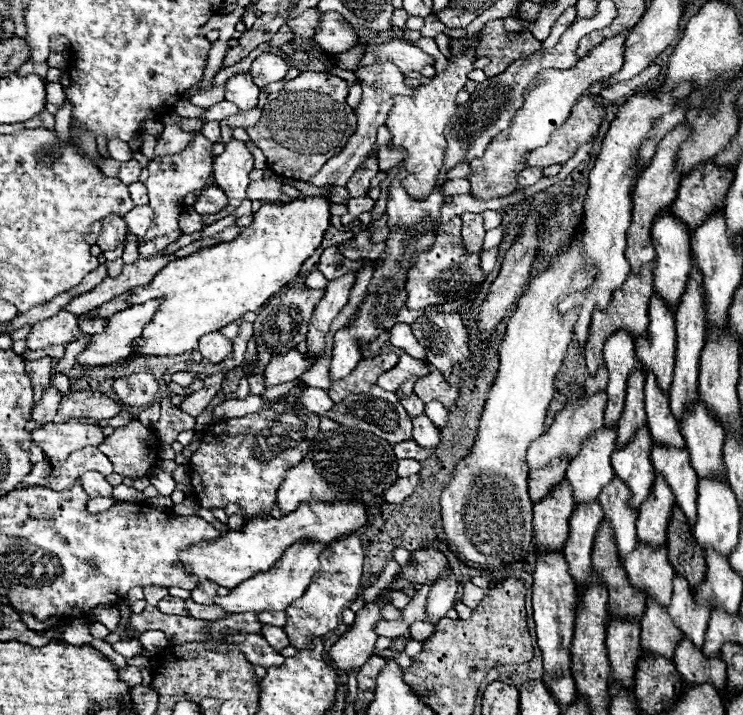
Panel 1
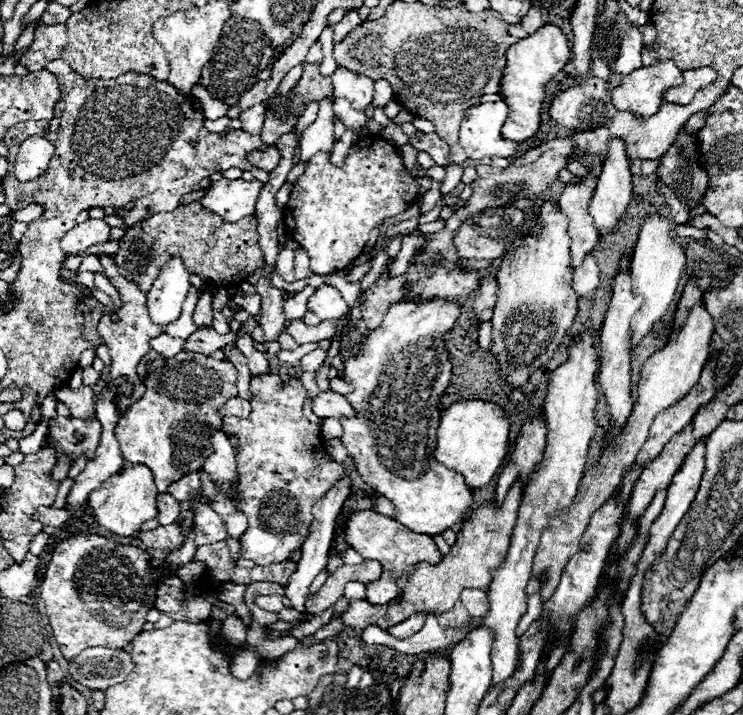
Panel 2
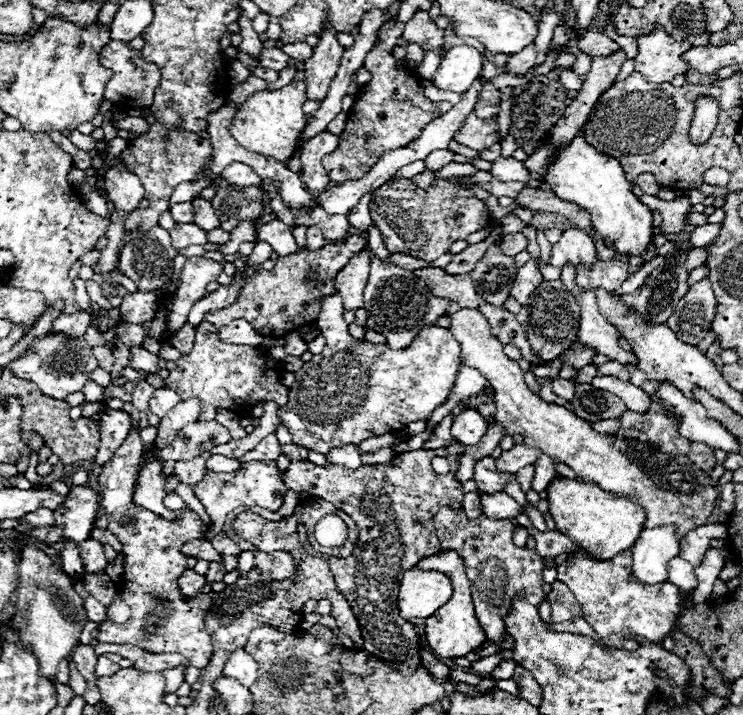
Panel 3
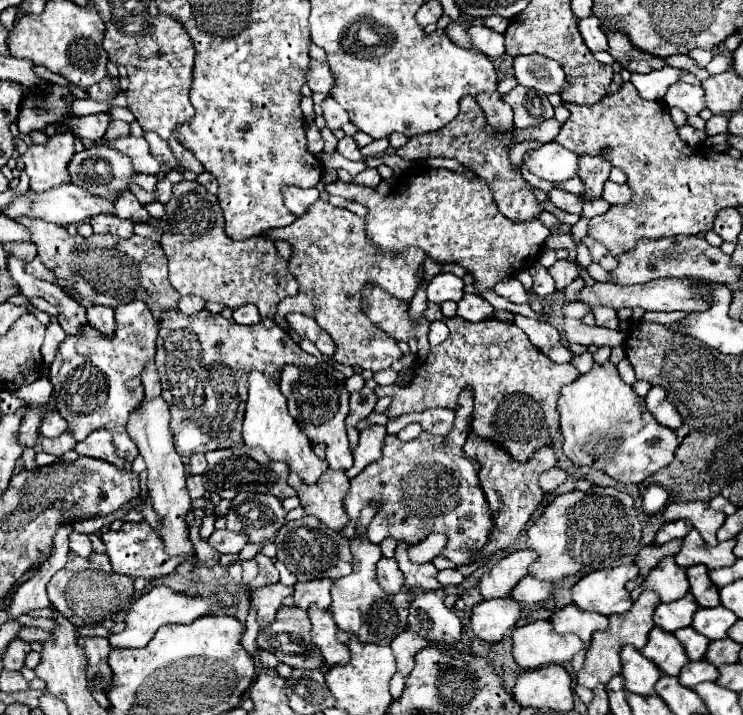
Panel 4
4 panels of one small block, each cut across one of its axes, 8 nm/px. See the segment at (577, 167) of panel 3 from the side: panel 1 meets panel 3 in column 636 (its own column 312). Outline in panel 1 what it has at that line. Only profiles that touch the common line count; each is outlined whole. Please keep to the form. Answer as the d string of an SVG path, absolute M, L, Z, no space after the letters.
M306 196L304 200L294 200L294 202L290 202L290 204L262 204L262 208L254 214L254 222L252 222L250 226L246 226L244 232L242 232L236 240L232 240L232 242L224 242L224 244L218 244L218 246L212 246L212 248L198 250L198 252L192 254L192 256L186 256L186 258L180 258L180 260L174 260L174 262L166 264L166 266L164 266L164 268L162 268L162 270L160 270L160 272L148 282L148 284L130 290L132 294L130 294L130 298L126 300L128 306L144 304L144 302L148 302L148 300L156 300L156 298L162 300L162 304L158 306L158 310L156 310L152 322L148 322L148 324L144 326L142 336L136 340L136 344L134 344L134 354L144 354L144 356L180 356L180 354L186 354L186 352L190 352L190 350L196 350L198 340L200 340L204 334L208 334L208 332L218 332L218 330L224 328L226 324L230 324L230 322L234 322L234 320L240 320L242 314L258 310L258 308L260 308L260 306L262 306L272 294L276 294L282 286L286 286L288 282L292 282L292 280L296 278L296 274L298 274L300 268L302 268L302 262L304 262L306 258L310 258L310 256L314 254L314 250L320 246L322 236L324 236L324 232L326 232L326 228L328 228L328 218L330 218L330 202L328 202L326 198Z

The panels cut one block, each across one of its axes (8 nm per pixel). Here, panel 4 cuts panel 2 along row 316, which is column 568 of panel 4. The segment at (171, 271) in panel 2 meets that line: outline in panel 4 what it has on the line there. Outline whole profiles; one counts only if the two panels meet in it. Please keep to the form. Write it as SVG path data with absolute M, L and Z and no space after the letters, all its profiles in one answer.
M548 142L536 150L530 150L524 160L524 166L534 176L548 182L564 182L578 174L578 156L556 142Z

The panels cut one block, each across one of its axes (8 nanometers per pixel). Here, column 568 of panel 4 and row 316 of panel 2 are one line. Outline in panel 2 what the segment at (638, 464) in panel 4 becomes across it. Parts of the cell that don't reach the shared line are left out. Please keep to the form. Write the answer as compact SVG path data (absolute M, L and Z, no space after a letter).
M432 298L426 302L398 302L388 308L382 324L370 330L362 340L358 352L348 356L344 364L342 380L354 386L354 392L346 394L356 416L340 418L344 434L342 444L352 458L352 466L358 478L374 492L382 494L396 506L394 520L418 534L440 534L456 524L472 504L472 490L464 484L464 476L438 464L434 458L436 430L440 422L440 398L450 382L452 362L446 348L446 334L458 320L462 306L452 298Z

